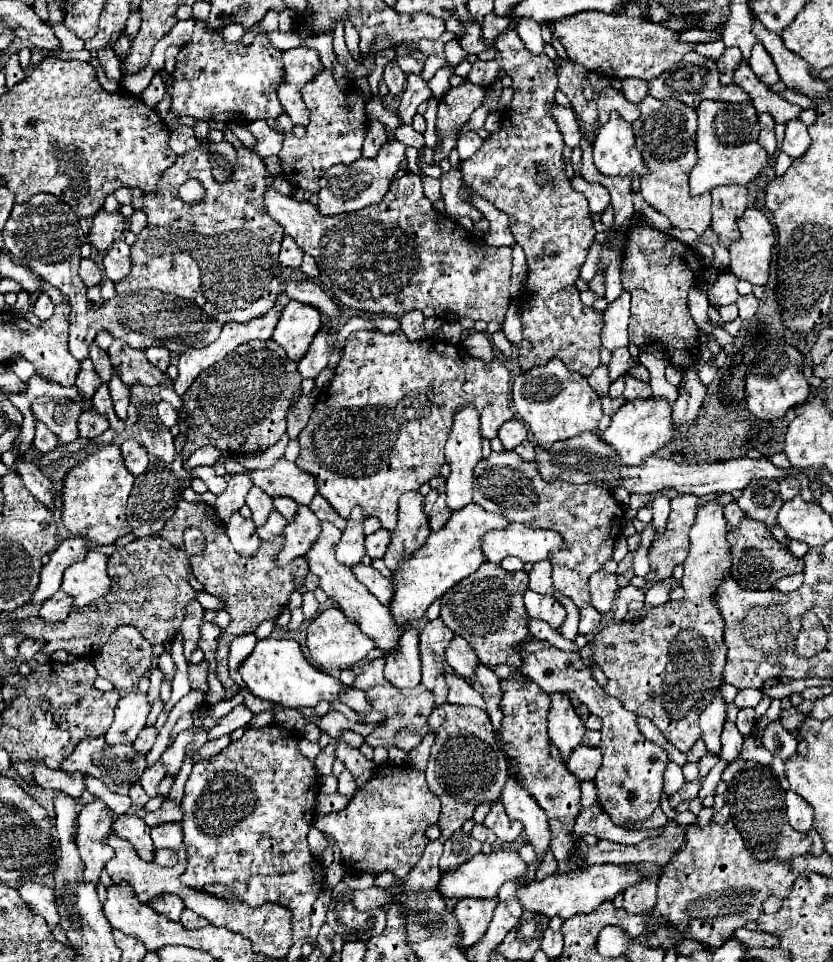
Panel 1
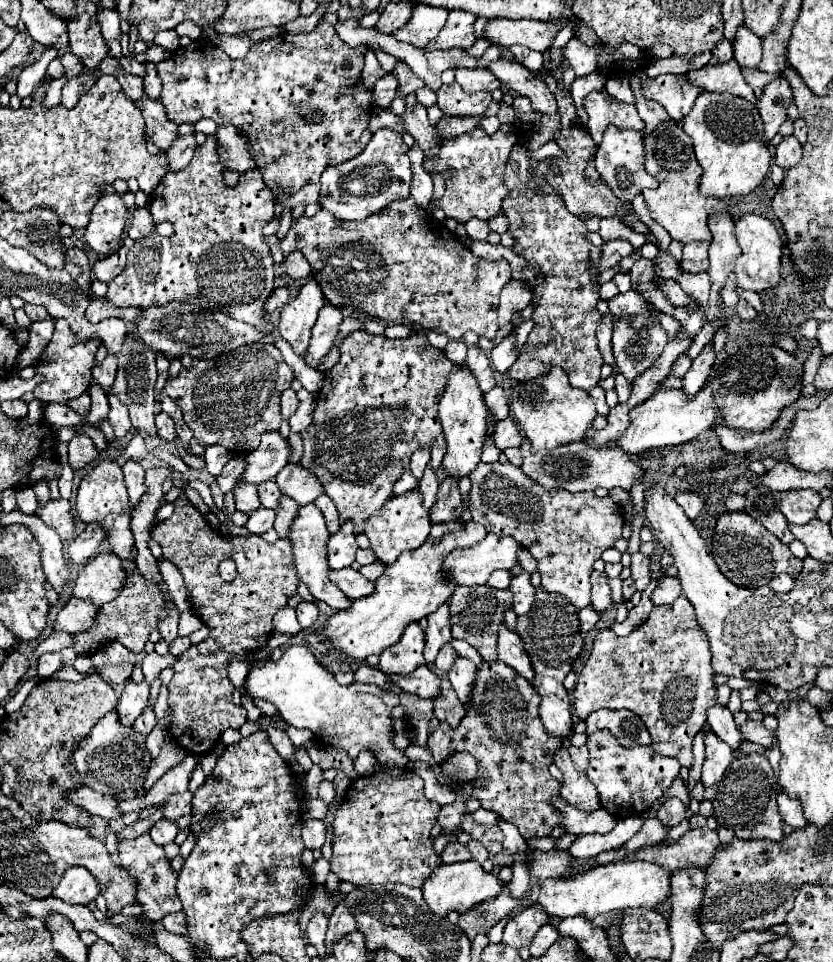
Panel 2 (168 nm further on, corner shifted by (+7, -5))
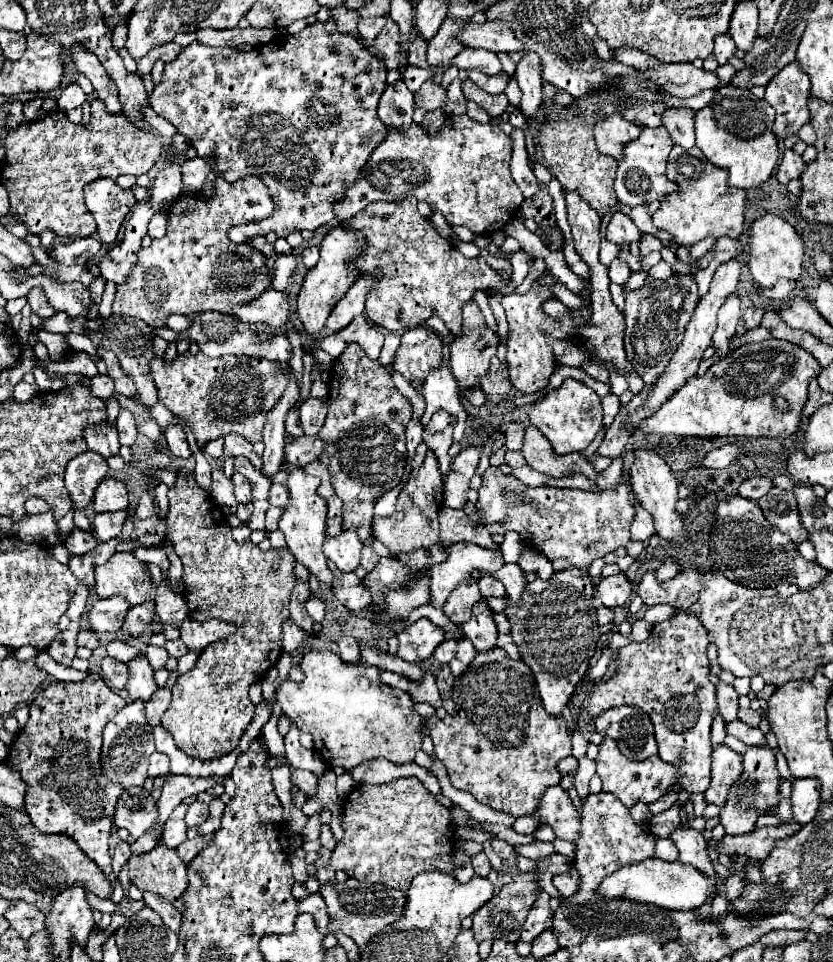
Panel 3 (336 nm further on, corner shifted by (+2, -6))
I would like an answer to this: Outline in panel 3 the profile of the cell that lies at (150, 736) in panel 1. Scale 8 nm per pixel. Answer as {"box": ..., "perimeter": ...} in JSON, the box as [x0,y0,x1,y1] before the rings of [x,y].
{"box":[145,687,171,727],"perimeter":[[[167,687],[157,689],[157,693],[151,697],[151,701],[147,701],[145,713],[147,713],[147,723],[151,727],[157,727],[159,725],[159,719],[167,711],[169,701],[171,701],[171,689],[167,689]]]}

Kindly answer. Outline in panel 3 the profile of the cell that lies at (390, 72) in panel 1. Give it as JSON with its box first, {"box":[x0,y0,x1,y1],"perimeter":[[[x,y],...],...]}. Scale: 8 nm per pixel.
{"box":[377,79,413,129],"perimeter":[[[399,79],[393,85],[387,85],[379,99],[379,109],[377,109],[379,119],[387,127],[397,127],[397,129],[407,129],[413,121],[413,93],[405,87],[405,83]]]}

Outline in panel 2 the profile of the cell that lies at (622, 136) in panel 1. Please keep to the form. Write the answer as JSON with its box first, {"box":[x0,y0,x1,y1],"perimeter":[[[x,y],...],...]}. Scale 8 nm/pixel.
{"box":[594,126,658,202],"perimeter":[[[608,126],[604,132],[604,140],[598,146],[596,152],[596,160],[594,166],[598,170],[598,174],[608,182],[608,186],[612,188],[612,192],[620,198],[620,200],[628,200],[632,202],[634,196],[642,194],[642,190],[646,188],[656,188],[658,182],[654,180],[654,176],[650,176],[644,168],[644,132],[634,132],[634,130],[620,130],[616,126]]]}

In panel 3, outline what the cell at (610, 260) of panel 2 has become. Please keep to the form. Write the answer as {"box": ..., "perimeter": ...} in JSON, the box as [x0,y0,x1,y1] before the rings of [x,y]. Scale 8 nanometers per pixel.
{"box":[607,213,641,245],"perimeter":[[[615,213],[607,225],[607,239],[619,245],[627,245],[633,241],[639,241],[641,231],[635,227],[635,223],[625,213]]]}

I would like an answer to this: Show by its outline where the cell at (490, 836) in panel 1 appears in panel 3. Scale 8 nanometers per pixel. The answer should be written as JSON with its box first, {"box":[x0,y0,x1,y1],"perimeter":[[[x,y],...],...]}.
{"box":[471,851,491,877],"perimeter":[[[483,851],[477,853],[477,855],[473,855],[471,859],[473,859],[473,869],[475,869],[477,875],[481,875],[481,877],[489,875],[489,871],[491,871],[491,863],[489,863],[489,859],[487,859],[487,855],[485,855]]]}

